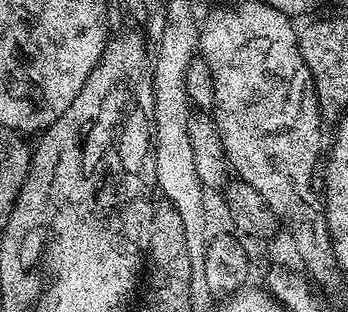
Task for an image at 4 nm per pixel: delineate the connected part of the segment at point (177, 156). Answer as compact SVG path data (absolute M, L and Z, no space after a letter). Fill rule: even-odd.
M176 19L168 25L171 30L166 31L162 38L162 48L158 50L157 58L157 71L158 79L153 83L153 111L157 112L157 126L155 126L155 132L152 133L152 137L149 140L149 172L151 180L153 180L160 192L167 198L166 203L176 211L177 216L184 221L191 216L191 208L195 206L195 198L202 192L202 188L197 180L197 172L194 170L192 157L187 145L187 122L183 117L187 114L187 90L185 88L185 70L189 66L189 62L196 51L196 29L189 28L183 25L182 21Z

